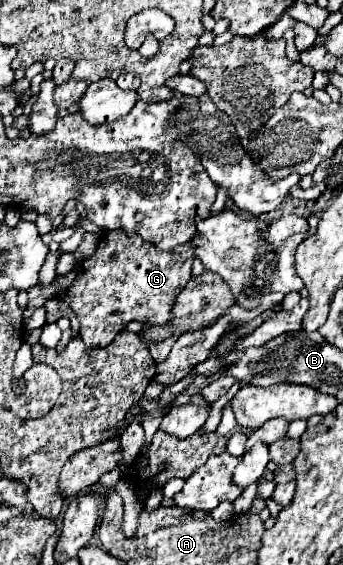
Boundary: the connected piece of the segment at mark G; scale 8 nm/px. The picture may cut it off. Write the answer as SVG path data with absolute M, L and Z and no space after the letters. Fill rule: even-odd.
M104 231L92 257L78 261L70 273L56 277L50 287L30 287L28 307L40 307L48 297L62 297L78 315L86 345L106 347L128 321L162 325L170 319L174 297L190 279L192 259L192 243L162 251L138 235L128 237L120 231Z

